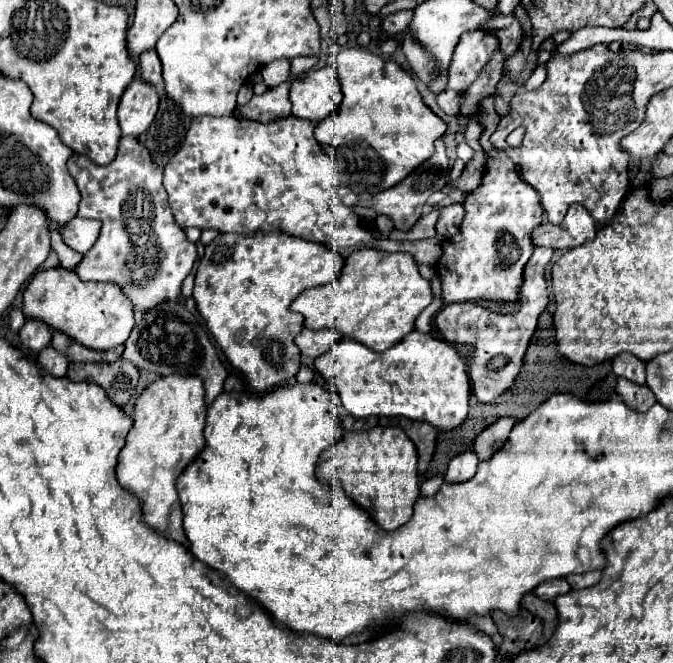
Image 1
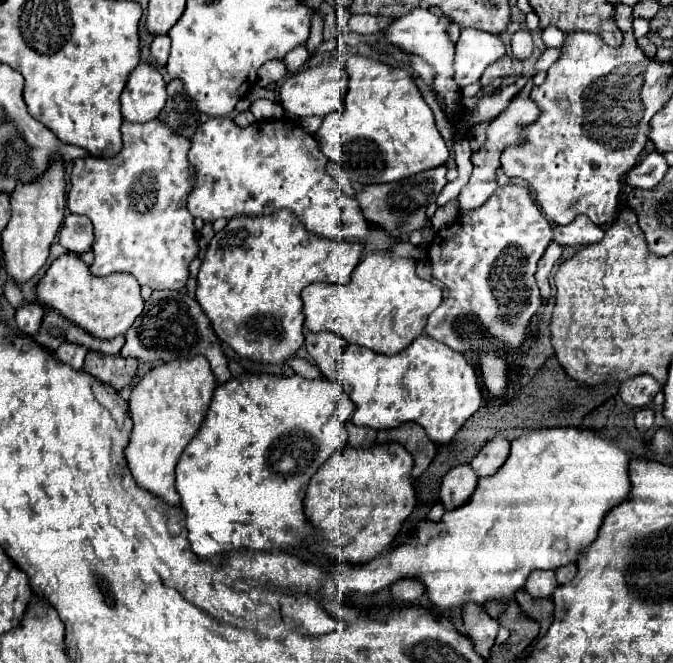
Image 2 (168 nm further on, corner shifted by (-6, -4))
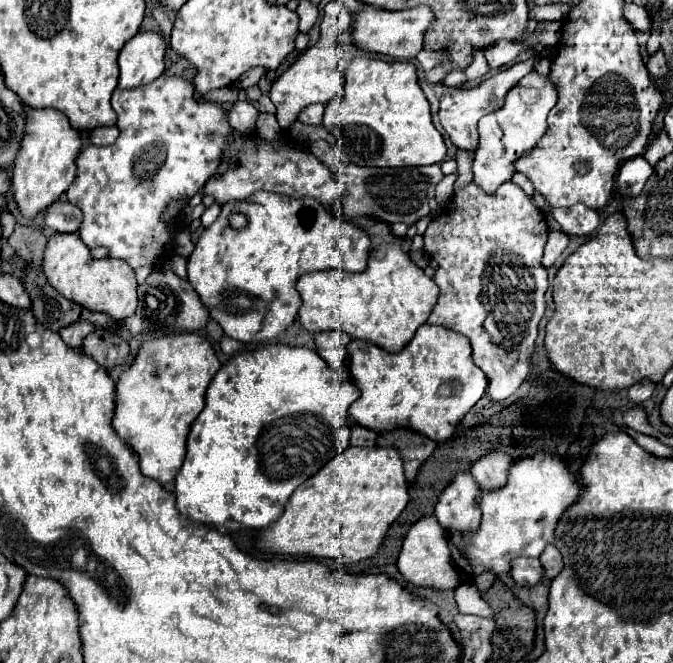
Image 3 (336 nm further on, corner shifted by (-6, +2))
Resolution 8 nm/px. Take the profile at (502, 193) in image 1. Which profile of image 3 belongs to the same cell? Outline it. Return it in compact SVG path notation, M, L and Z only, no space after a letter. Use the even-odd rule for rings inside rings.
M474 182L454 192L454 200L448 210L436 216L424 232L424 250L438 268L434 280L440 286L438 306L430 314L428 322L446 326L470 338L474 350L474 362L486 372L488 388L486 396L490 402L502 402L512 396L528 376L530 358L534 352L534 342L538 336L538 322L546 312L544 294L548 290L548 272L542 266L542 250L548 238L548 226L542 210L538 210L532 200L514 182L506 182L494 194L484 194ZM486 312L492 314L494 324L506 330L506 342L492 342L490 332L484 326Z

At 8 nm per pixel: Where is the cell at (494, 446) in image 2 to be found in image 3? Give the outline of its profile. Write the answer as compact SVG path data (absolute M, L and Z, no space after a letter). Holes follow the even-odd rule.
M496 450L476 460L476 464L470 468L470 474L476 478L476 484L480 486L480 490L492 492L506 486L510 464L512 464L512 458Z

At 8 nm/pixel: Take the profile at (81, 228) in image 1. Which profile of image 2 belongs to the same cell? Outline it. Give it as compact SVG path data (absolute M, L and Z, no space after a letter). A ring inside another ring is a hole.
M66 216L64 224L60 228L60 236L58 242L74 254L82 254L82 252L90 252L92 242L94 242L94 232L92 232L92 222L84 216Z

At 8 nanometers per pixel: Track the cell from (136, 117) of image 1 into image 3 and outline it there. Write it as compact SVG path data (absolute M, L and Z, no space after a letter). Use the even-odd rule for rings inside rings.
M140 30L132 40L124 44L118 56L120 88L142 86L156 80L164 72L166 42L160 32Z

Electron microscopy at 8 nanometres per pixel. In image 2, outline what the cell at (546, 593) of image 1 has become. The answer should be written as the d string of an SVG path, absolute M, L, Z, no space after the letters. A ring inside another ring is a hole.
M552 570L532 572L532 576L528 578L528 586L524 586L524 590L534 598L550 598L556 588L558 588L558 580Z

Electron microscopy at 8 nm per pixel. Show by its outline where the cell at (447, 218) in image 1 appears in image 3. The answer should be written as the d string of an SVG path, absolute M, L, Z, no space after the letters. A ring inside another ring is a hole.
M530 72L522 78L522 82L518 86L514 86L508 92L506 102L500 110L484 116L478 122L480 142L474 152L472 166L474 166L474 182L478 186L482 186L484 192L488 192L488 194L496 192L500 184L508 182L516 174L514 162L520 156L524 156L526 152L530 152L536 146L536 142L546 134L546 130L548 130L546 116L554 108L556 98L558 98L556 86L548 76Z

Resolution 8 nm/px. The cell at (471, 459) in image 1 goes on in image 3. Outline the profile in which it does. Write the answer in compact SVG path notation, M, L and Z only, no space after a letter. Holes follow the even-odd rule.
M460 472L454 482L440 494L436 518L450 532L472 532L480 526L482 512L478 506L480 488L470 472Z

